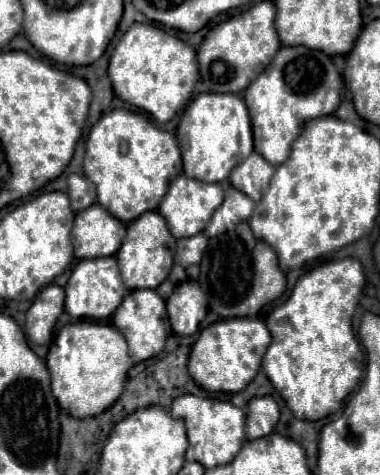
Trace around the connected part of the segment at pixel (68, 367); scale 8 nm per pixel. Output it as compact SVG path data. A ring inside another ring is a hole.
M81 321L61 327L47 353L51 391L59 405L77 419L99 415L111 407L123 393L131 365L133 361L129 357L125 337L113 325L95 321Z

